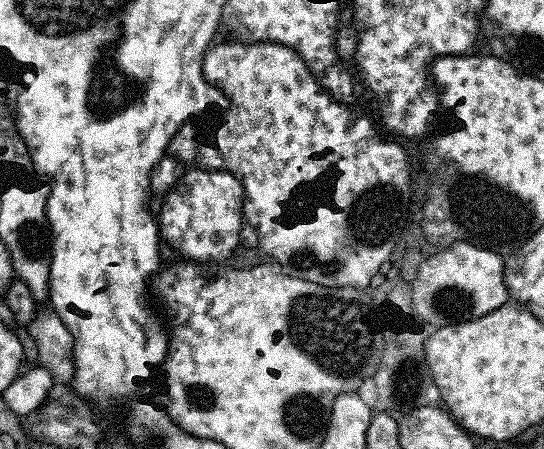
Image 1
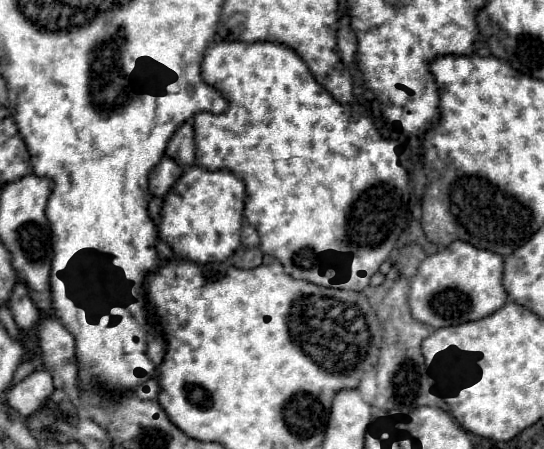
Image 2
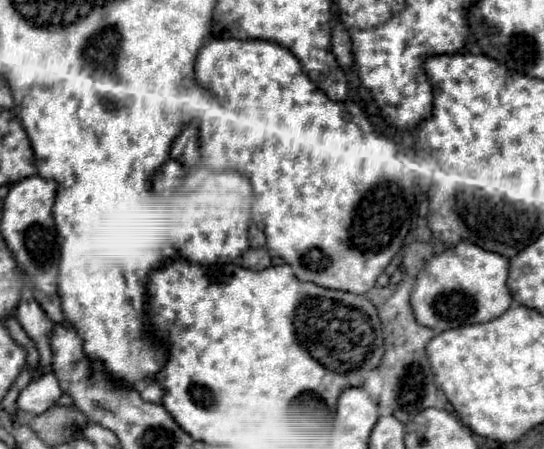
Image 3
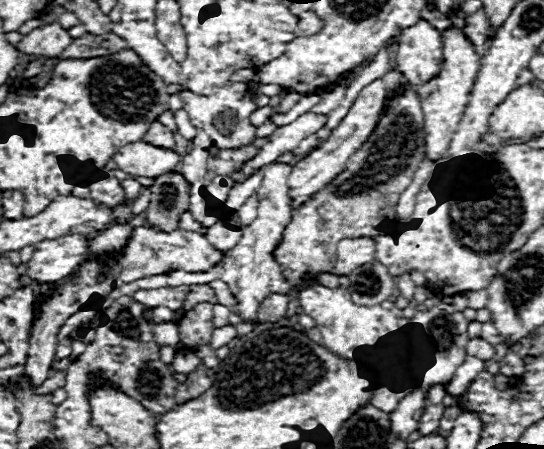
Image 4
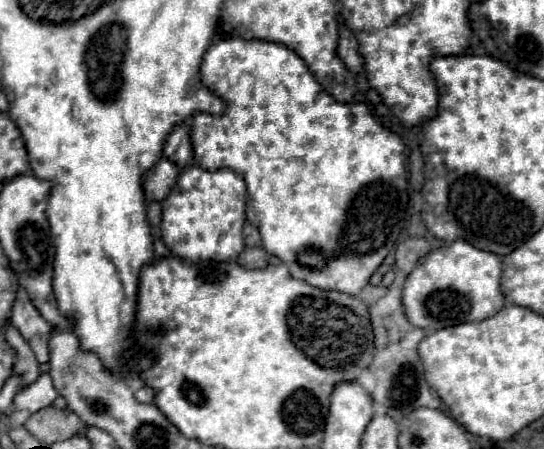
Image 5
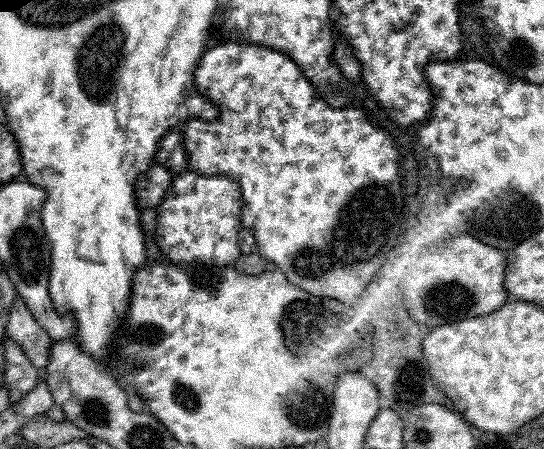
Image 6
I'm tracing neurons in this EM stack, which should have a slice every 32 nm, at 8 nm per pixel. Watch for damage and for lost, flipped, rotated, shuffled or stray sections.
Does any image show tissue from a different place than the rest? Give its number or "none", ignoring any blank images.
4

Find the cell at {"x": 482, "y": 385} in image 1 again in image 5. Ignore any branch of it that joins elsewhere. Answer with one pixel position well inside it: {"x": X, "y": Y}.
{"x": 496, "y": 376}

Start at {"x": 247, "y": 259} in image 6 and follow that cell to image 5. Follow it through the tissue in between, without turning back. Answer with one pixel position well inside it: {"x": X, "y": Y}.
{"x": 252, "y": 259}

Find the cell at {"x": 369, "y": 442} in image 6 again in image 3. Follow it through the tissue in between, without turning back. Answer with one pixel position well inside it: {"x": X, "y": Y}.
{"x": 387, "y": 437}

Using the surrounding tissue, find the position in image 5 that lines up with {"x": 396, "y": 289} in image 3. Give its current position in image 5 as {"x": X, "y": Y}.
{"x": 390, "y": 288}

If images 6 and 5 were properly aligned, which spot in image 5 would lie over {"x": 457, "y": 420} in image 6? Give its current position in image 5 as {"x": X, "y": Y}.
{"x": 452, "y": 425}

